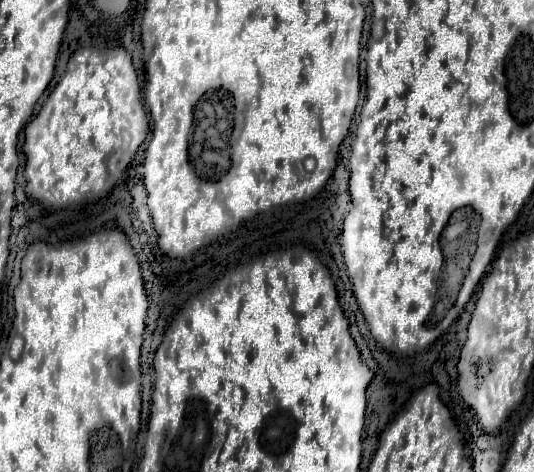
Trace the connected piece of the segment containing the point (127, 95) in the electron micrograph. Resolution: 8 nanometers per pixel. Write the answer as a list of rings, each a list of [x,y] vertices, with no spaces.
[[[121,46],[77,48],[63,78],[25,128],[27,194],[47,208],[107,196],[145,134],[147,116],[131,54]]]

